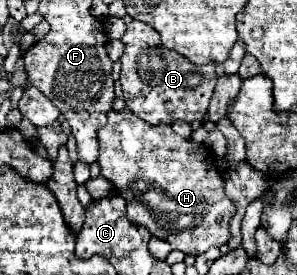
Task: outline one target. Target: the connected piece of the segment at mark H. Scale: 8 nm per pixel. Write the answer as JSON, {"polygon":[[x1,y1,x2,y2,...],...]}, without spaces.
{"polygon":[[129,109,107,113,107,127,99,129,99,165,101,175,111,179,117,193,127,201,127,215,137,225,145,225,153,237,169,241,173,249,185,255,203,255,209,247,219,247,231,239,229,221,235,215,233,201,223,191,223,179,213,167,205,145,179,137,171,125,149,125]]}

